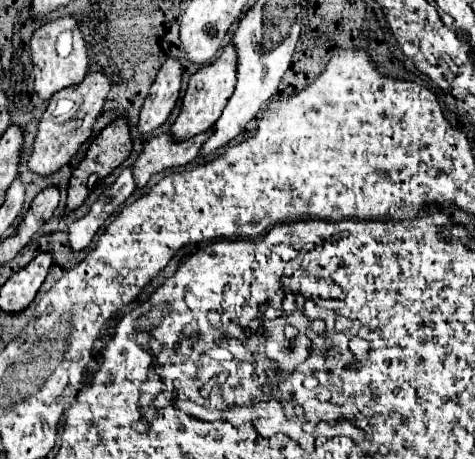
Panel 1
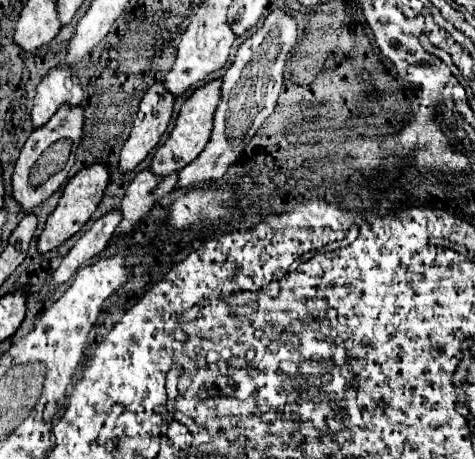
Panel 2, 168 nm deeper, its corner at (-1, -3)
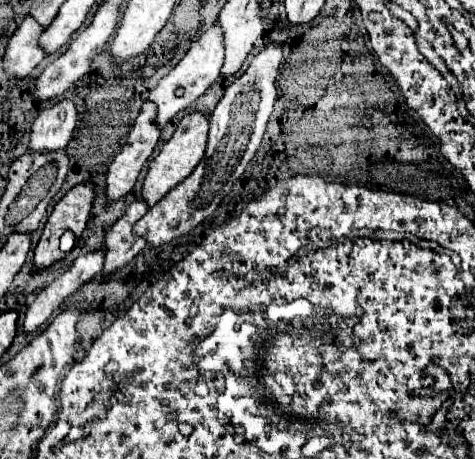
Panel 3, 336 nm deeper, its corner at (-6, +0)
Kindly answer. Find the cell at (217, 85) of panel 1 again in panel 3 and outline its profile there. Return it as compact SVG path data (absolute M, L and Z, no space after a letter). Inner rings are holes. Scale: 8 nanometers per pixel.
M192 111L186 113L182 117L182 121L178 123L174 135L170 137L170 141L166 141L162 145L162 151L152 159L146 179L144 179L144 187L142 187L142 197L146 199L146 203L152 207L154 203L158 203L174 185L178 185L180 181L184 181L190 171L198 165L198 161L202 161L202 153L206 149L206 137L208 137L208 127L210 127L210 117L208 113L200 113L200 111Z

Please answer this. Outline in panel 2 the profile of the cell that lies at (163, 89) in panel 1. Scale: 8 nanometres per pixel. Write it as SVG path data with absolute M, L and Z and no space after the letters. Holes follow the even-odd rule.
M161 82L153 84L145 92L131 134L121 148L119 154L121 174L133 172L147 158L147 154L157 146L157 142L161 140L163 132L169 126L171 112L173 112L173 96L169 96L169 92L161 88Z

